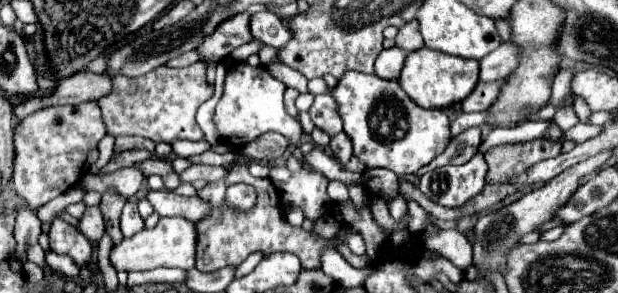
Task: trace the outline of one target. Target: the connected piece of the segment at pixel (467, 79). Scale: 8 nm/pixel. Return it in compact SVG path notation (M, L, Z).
M420 48L406 58L406 68L398 78L404 92L422 108L448 108L462 102L478 84L480 64L478 60L458 60L458 56L446 56L430 48Z

